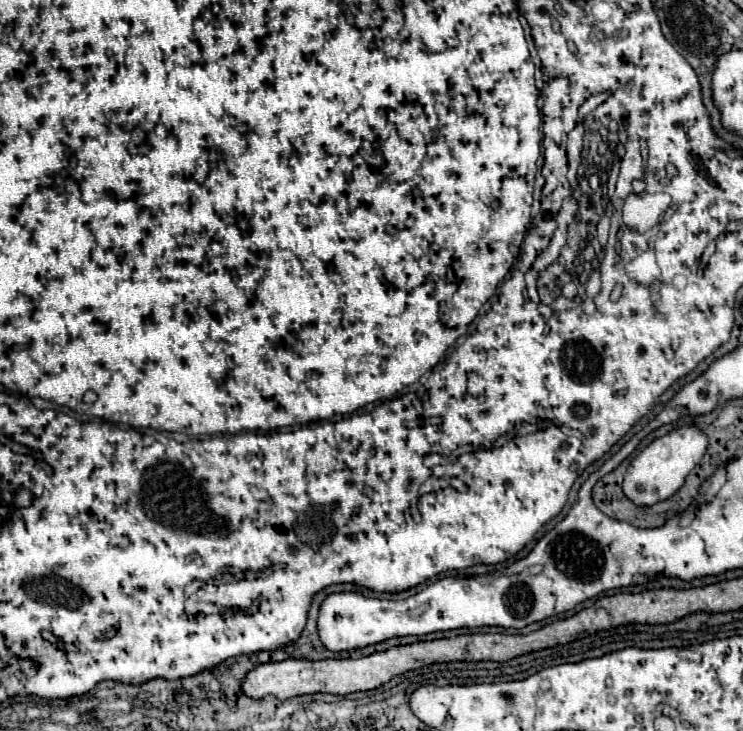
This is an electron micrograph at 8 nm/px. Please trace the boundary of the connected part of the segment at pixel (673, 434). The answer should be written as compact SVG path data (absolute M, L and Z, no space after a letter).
M685 425L669 431L667 435L647 445L641 451L641 455L637 455L631 461L625 473L623 493L631 501L637 501L637 505L653 505L657 501L671 497L685 483L685 477L691 473L691 469L703 459L707 447L709 447L709 437L697 425Z

